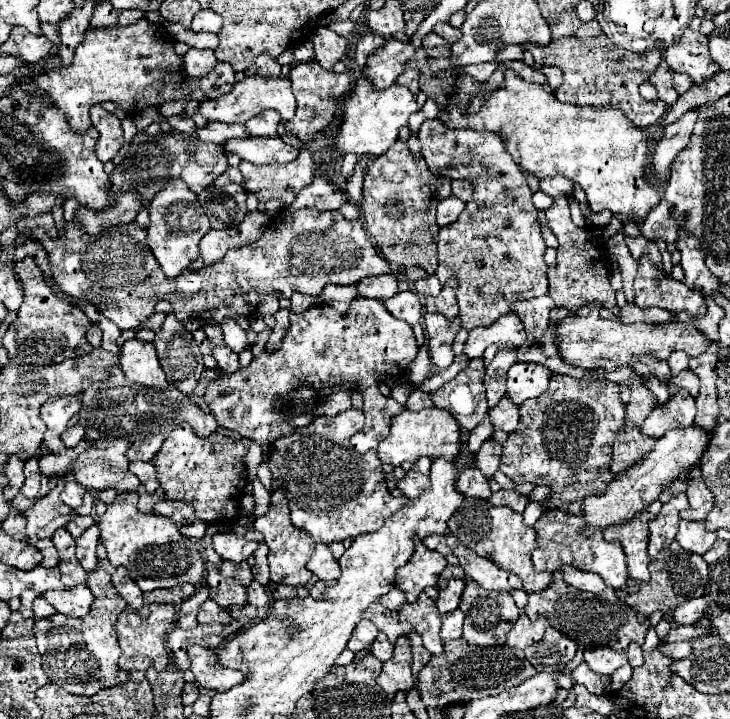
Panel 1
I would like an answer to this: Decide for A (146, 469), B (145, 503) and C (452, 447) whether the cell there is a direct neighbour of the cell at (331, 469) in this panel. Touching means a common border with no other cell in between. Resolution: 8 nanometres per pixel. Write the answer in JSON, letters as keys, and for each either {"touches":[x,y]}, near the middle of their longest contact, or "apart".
{"A":"apart","B":"apart","C":{"touches":[377,457]}}

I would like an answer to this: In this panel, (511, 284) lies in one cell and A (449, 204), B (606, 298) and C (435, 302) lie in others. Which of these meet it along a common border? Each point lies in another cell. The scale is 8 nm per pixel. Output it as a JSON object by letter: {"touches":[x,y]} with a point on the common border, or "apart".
{"A":{"touches":[456,219]},"B":{"touches":[546,280]},"C":{"touches":[455,293]}}

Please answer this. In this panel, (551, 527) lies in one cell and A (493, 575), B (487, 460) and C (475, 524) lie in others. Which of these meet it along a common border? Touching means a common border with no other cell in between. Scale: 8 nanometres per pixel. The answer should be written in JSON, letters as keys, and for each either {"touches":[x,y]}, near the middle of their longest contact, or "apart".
{"A":"apart","B":"apart","C":{"touches":[531,554]}}

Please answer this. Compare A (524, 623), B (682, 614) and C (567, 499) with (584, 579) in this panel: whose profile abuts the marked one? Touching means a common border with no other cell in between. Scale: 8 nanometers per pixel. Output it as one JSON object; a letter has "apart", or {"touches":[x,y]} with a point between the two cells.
{"A":"apart","B":"apart","C":"apart"}

